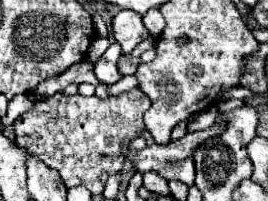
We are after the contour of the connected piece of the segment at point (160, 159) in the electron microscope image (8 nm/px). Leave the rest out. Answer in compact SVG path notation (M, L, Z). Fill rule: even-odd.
M216 121L212 127L188 133L178 141L170 141L168 145L148 145L146 149L132 155L132 161L140 173L156 171L164 179L180 179L182 183L194 185L194 149L204 143L208 137L216 137L224 131L224 123Z

